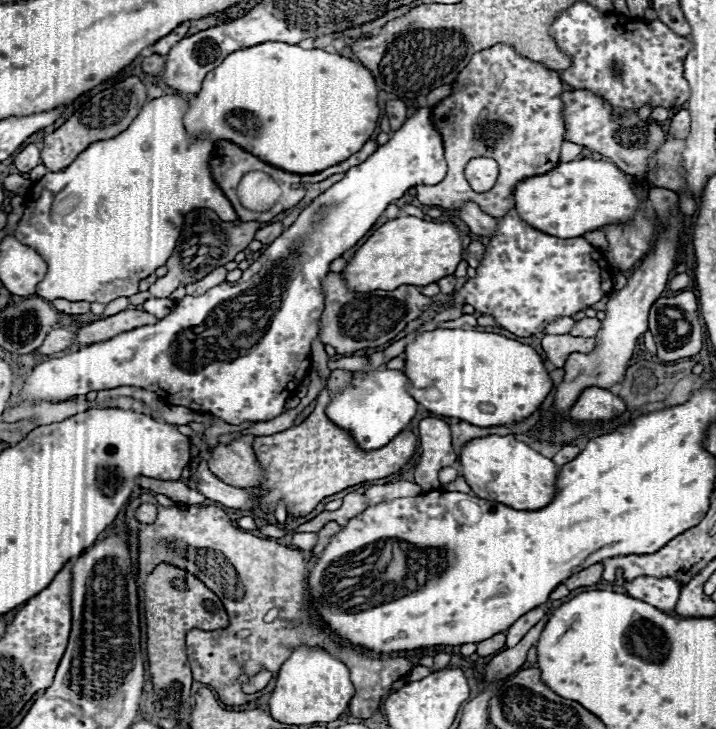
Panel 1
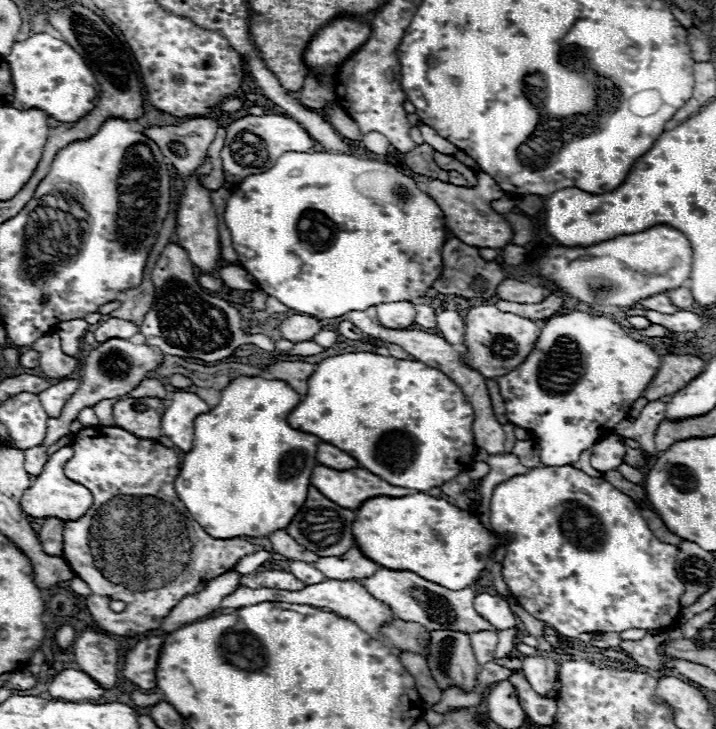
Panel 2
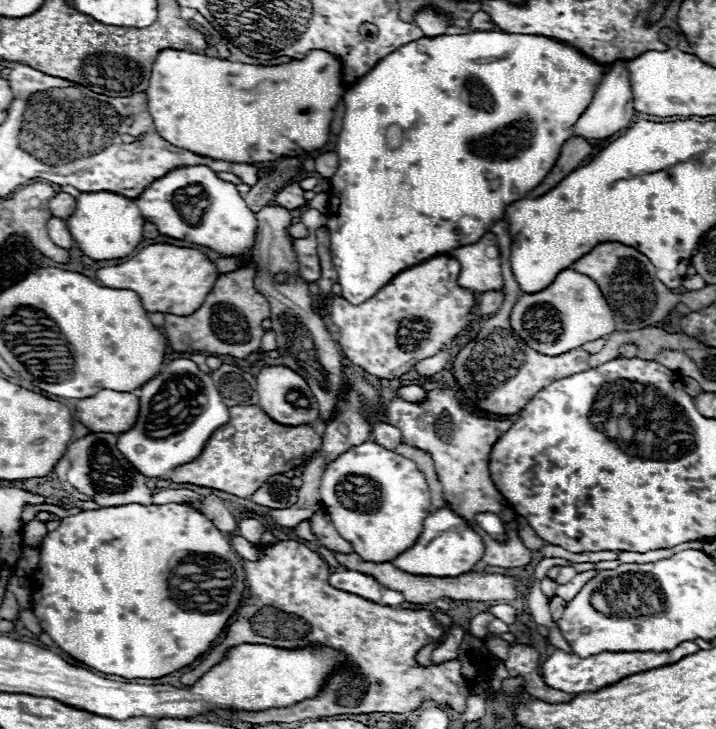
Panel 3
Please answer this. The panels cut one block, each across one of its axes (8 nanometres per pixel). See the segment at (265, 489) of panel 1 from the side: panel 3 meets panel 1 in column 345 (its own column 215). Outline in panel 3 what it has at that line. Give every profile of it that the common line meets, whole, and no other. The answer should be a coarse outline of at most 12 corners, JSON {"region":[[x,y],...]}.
{"region":[[232,406],[170,482],[252,496],[320,450],[312,426]]}

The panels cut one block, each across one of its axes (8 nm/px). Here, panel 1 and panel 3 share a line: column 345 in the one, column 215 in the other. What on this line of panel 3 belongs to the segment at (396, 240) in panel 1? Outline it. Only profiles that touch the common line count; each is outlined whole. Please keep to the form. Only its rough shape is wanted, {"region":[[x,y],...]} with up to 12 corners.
{"region":[[152,244],[100,268],[146,312],[188,316],[218,274],[198,250]]}

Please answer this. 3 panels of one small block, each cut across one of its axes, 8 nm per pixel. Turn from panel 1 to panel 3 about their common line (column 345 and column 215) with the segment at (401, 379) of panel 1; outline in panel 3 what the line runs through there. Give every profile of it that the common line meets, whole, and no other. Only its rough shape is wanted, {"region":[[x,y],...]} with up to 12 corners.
{"region":[[172,360],[116,448],[142,476],[194,460],[230,420],[210,374]]}

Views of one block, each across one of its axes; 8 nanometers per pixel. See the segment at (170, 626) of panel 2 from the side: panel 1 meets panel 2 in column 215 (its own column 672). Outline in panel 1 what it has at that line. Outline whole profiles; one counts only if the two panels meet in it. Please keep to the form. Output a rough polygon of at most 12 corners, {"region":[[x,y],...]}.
{"region":[[640,576],[626,584],[630,596],[672,612],[680,584]]}

